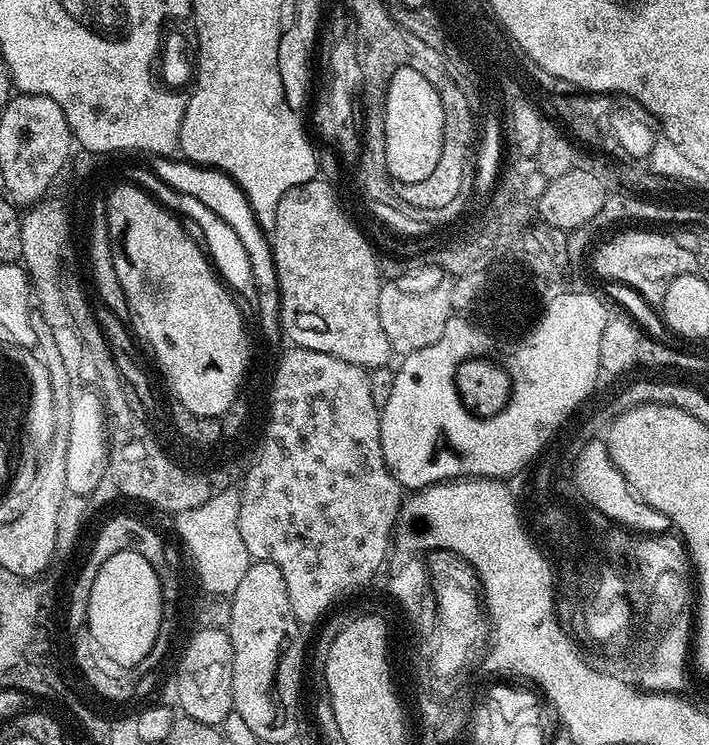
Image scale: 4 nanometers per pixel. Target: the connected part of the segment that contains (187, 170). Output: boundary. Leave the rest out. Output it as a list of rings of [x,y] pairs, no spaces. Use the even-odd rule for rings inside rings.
[[[160,158],[155,161],[154,175],[167,188],[171,188],[173,192],[180,196],[198,198],[198,202],[202,202],[202,206],[206,206],[211,212],[218,214],[218,218],[222,218],[222,222],[226,222],[226,226],[230,226],[230,230],[234,230],[234,234],[238,234],[238,239],[241,240],[245,250],[254,240],[260,238],[265,229],[261,228],[250,202],[232,177],[211,166],[194,164],[183,158],[176,159]]]

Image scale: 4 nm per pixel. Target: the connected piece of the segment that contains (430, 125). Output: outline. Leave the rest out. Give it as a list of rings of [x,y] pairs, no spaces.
[[[400,68],[388,84],[382,103],[385,114],[385,162],[395,183],[422,182],[434,172],[443,146],[443,106],[435,87],[418,70]]]

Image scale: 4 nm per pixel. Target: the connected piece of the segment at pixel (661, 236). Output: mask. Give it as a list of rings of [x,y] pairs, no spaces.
[[[660,230],[655,236],[650,234],[628,234],[610,242],[602,250],[591,253],[593,270],[606,282],[620,282],[631,287],[653,306],[664,299],[666,290],[674,278],[685,275],[684,260],[678,251],[677,237],[667,236]]]

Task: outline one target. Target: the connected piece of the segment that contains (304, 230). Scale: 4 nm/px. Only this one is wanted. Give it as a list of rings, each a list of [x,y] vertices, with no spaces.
[[[314,179],[305,184],[299,184],[297,188],[292,188],[278,202],[274,226],[270,230],[270,243],[272,245],[272,257],[276,263],[278,282],[280,283],[280,325],[284,328],[285,333],[291,333],[292,336],[295,336],[299,347],[314,351],[321,349],[329,351],[334,358],[342,358],[342,362],[350,362],[365,370],[383,368],[389,363],[388,359],[393,359],[394,353],[390,342],[386,342],[386,334],[382,334],[382,318],[378,318],[378,294],[382,283],[378,256],[372,253],[367,238],[352,225],[351,218],[344,216],[343,210],[340,209],[340,200],[336,197],[336,190],[333,185],[327,184],[324,180]]]

